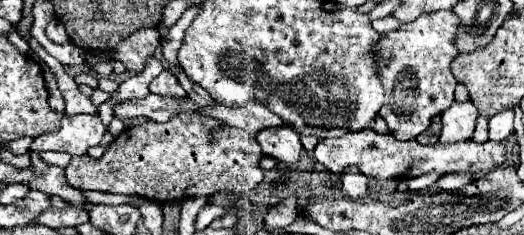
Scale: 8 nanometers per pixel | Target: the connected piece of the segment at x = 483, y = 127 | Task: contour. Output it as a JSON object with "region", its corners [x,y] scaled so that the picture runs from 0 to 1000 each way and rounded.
{"region":[[[914,494],[910,536],[906,536],[906,570],[903,570],[903,587],[899,587],[899,596],[903,596],[903,604],[910,604],[910,613],[929,604],[929,502],[926,502],[926,494]]]}

